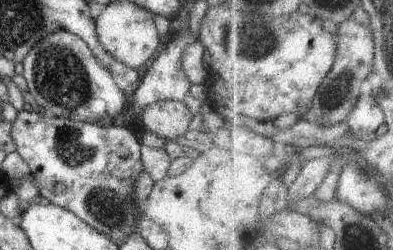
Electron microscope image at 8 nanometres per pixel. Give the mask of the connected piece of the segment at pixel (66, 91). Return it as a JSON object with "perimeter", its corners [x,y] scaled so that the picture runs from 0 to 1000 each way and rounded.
{"perimeter":[[[145,116],[115,140],[94,176],[87,176],[56,248],[56,300],[69,332],[71,368],[87,404],[112,436],[120,460],[178,472],[193,460],[209,488],[247,484],[254,500],[282,500],[282,480],[316,428],[316,368],[295,340],[277,276],[239,228],[224,176],[204,148],[168,116]]]}

